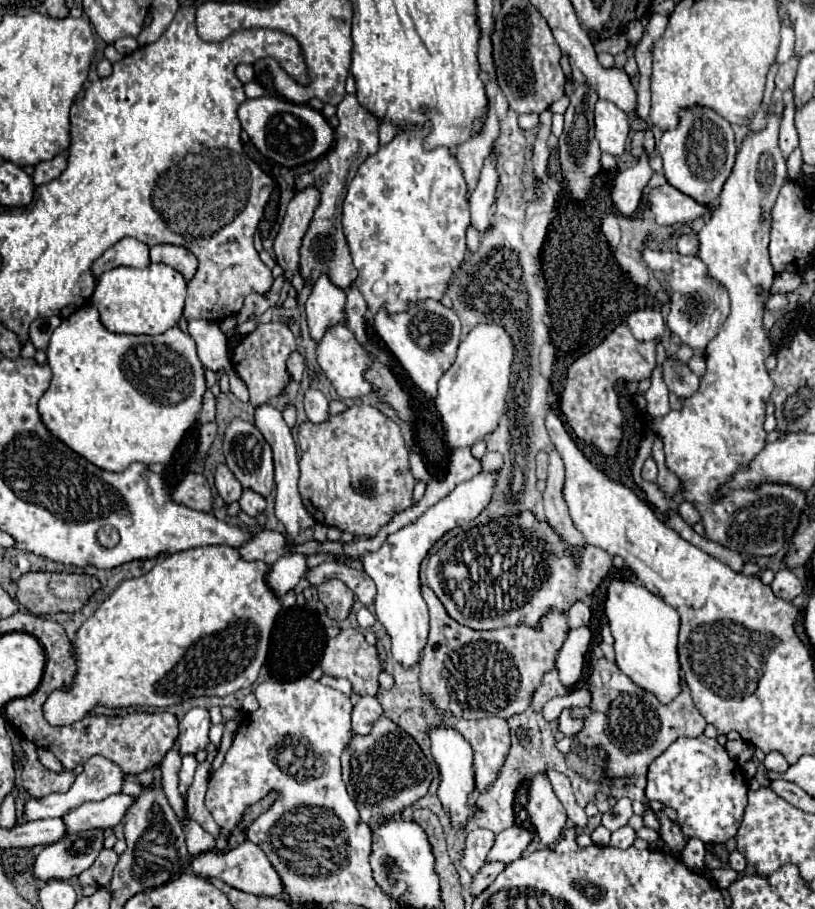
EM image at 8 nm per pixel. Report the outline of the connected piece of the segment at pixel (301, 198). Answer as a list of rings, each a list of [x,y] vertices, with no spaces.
[[[306,188],[302,192],[296,192],[296,196],[288,204],[286,216],[276,234],[274,254],[276,254],[276,262],[282,266],[284,278],[288,282],[298,272],[298,248],[300,248],[302,236],[312,220],[316,206],[318,206],[316,188]]]

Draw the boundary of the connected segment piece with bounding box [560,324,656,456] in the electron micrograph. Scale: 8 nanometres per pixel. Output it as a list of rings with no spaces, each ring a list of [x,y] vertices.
[[[620,324],[614,328],[602,344],[592,348],[588,354],[580,356],[570,368],[568,378],[564,384],[564,392],[560,394],[560,410],[566,416],[570,428],[574,434],[594,444],[602,454],[612,456],[618,450],[618,444],[622,440],[622,410],[618,406],[616,396],[616,382],[628,378],[628,382],[640,382],[650,378],[654,366],[656,366],[656,342],[640,342],[634,340],[630,328],[626,324]]]

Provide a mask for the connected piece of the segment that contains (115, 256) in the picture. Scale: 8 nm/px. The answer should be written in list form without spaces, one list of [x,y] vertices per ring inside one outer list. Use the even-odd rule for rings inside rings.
[[[122,238],[112,248],[108,248],[94,264],[92,272],[98,278],[102,272],[118,268],[118,266],[132,266],[132,268],[146,268],[150,264],[148,246],[134,240],[134,238]]]

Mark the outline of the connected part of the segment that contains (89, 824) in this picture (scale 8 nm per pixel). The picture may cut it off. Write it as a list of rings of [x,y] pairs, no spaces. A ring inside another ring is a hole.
[[[114,794],[100,802],[86,802],[78,806],[74,812],[66,814],[66,828],[68,834],[80,832],[80,830],[112,830],[116,824],[120,824],[126,816],[126,810],[134,804],[134,796],[128,794]]]

